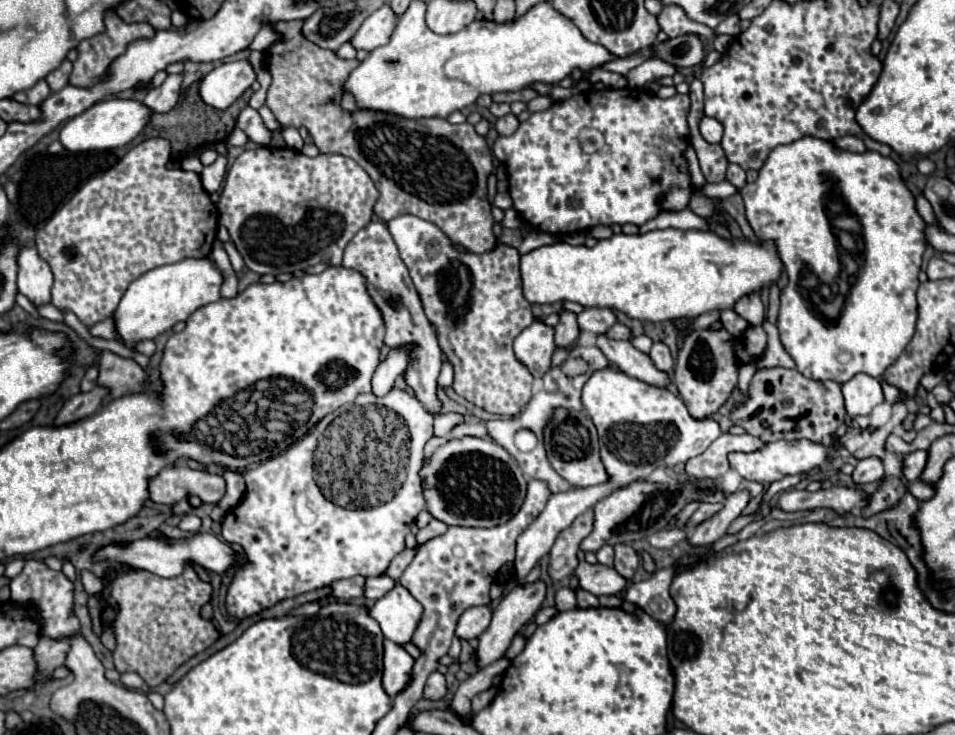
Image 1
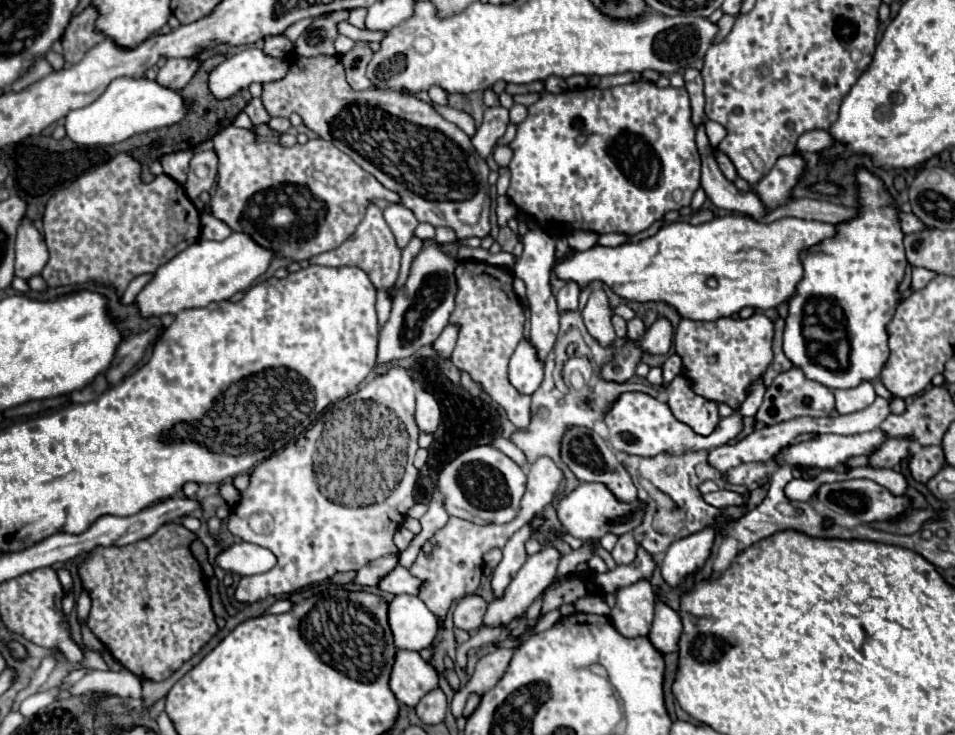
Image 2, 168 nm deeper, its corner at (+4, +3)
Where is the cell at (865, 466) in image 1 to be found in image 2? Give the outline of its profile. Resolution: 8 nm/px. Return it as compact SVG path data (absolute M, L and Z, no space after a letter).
M890 437L886 439L886 445L878 449L878 453L870 455L870 467L892 469L896 463L910 455L910 447L912 447L910 437Z

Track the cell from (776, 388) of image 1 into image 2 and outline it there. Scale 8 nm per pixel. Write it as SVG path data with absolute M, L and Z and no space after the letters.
M794 367L786 373L780 373L772 385L766 389L766 395L764 395L764 401L762 401L762 407L756 415L756 421L764 423L764 425L778 425L782 421L790 421L790 419L796 419L796 417L826 417L834 411L834 395L828 387L824 387L822 383L818 381L812 381L808 379L802 369Z

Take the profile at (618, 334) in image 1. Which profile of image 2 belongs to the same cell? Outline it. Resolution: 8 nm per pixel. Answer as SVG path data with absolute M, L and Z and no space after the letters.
M634 317L632 321L628 321L628 339L636 341L638 337L642 337L646 333L646 327L644 327L644 321Z

